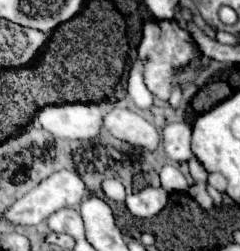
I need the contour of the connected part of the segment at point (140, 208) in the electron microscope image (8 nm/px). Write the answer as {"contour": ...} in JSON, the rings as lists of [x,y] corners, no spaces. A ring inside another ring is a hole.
{"contour":[[[143,188],[139,192],[131,192],[125,200],[129,212],[137,218],[151,218],[167,204],[167,192],[163,188]]]}

